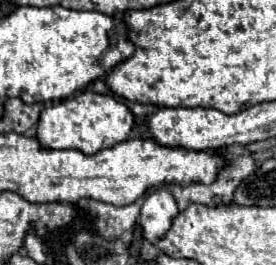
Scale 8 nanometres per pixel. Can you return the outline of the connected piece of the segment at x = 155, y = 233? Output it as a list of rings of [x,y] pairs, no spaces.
[[[155,190],[145,198],[141,208],[139,224],[143,228],[143,238],[151,244],[157,244],[171,228],[173,218],[179,214],[177,202],[167,190]]]

